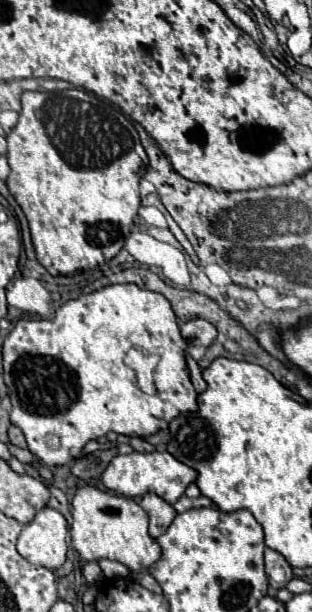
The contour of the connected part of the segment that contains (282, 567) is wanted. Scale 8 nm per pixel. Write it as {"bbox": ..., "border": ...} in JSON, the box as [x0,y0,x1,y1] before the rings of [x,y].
{"bbox":[265,550,293,588],"border":[[[265,550],[265,572],[267,572],[267,578],[269,578],[269,586],[273,588],[285,588],[287,582],[293,578],[293,572],[291,572],[291,566],[287,564],[287,560],[275,552],[275,550]]]}

